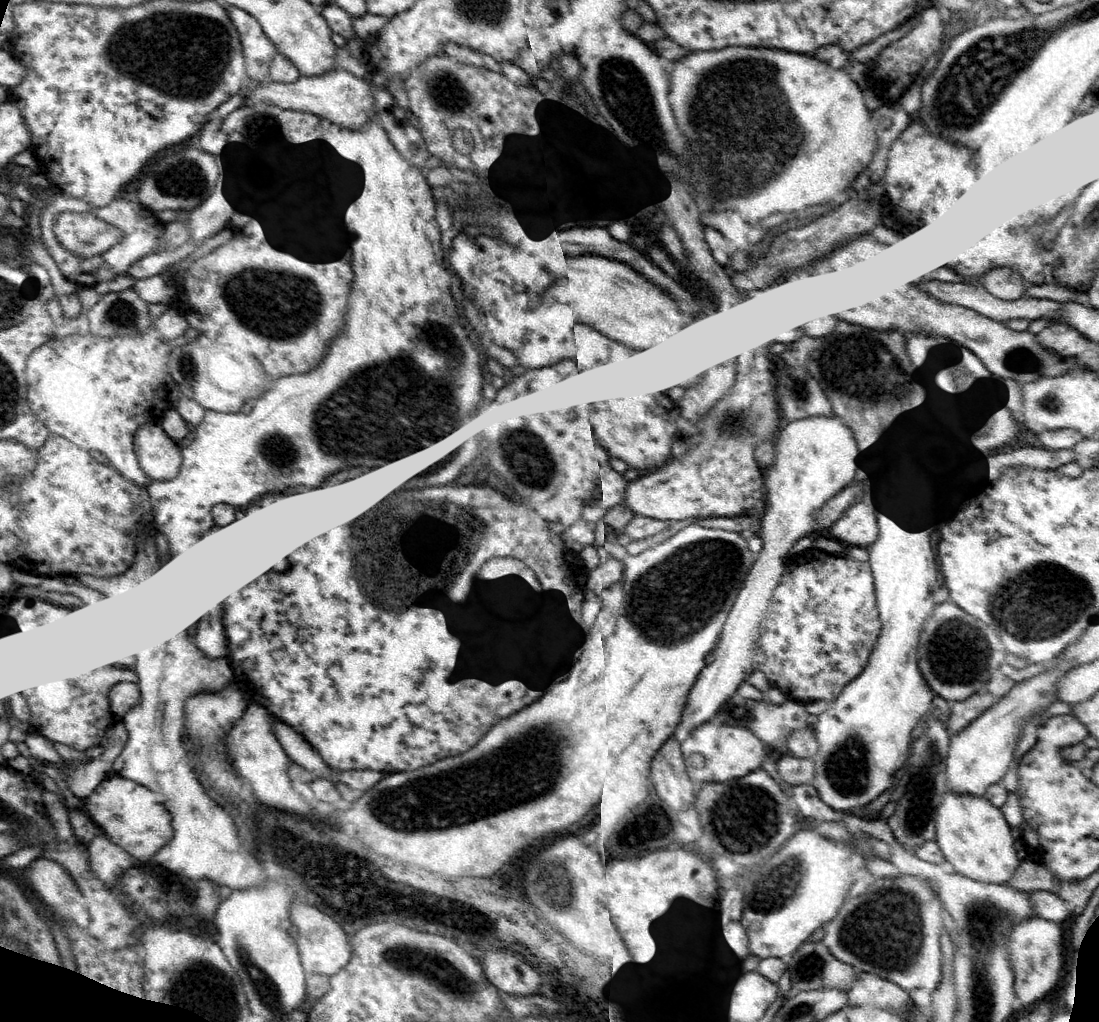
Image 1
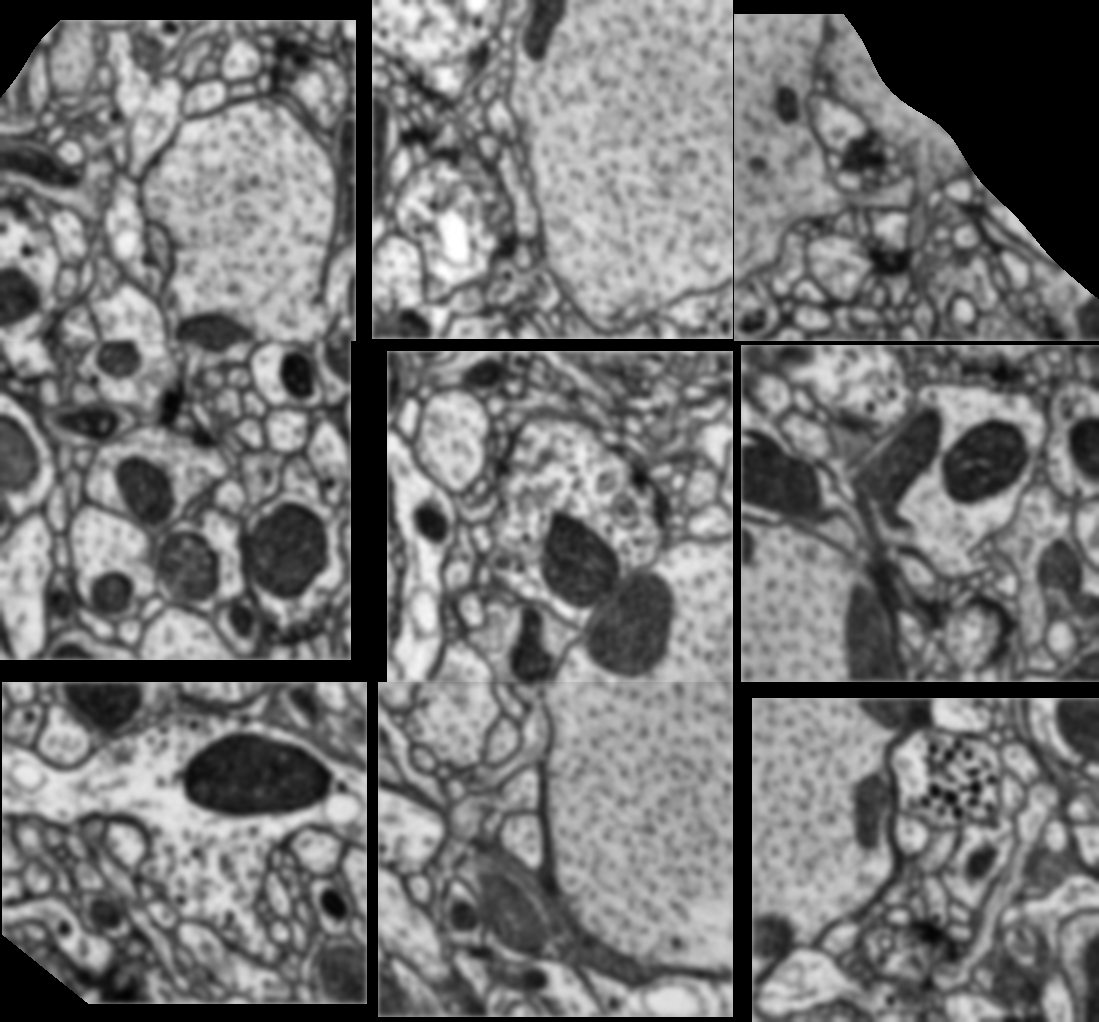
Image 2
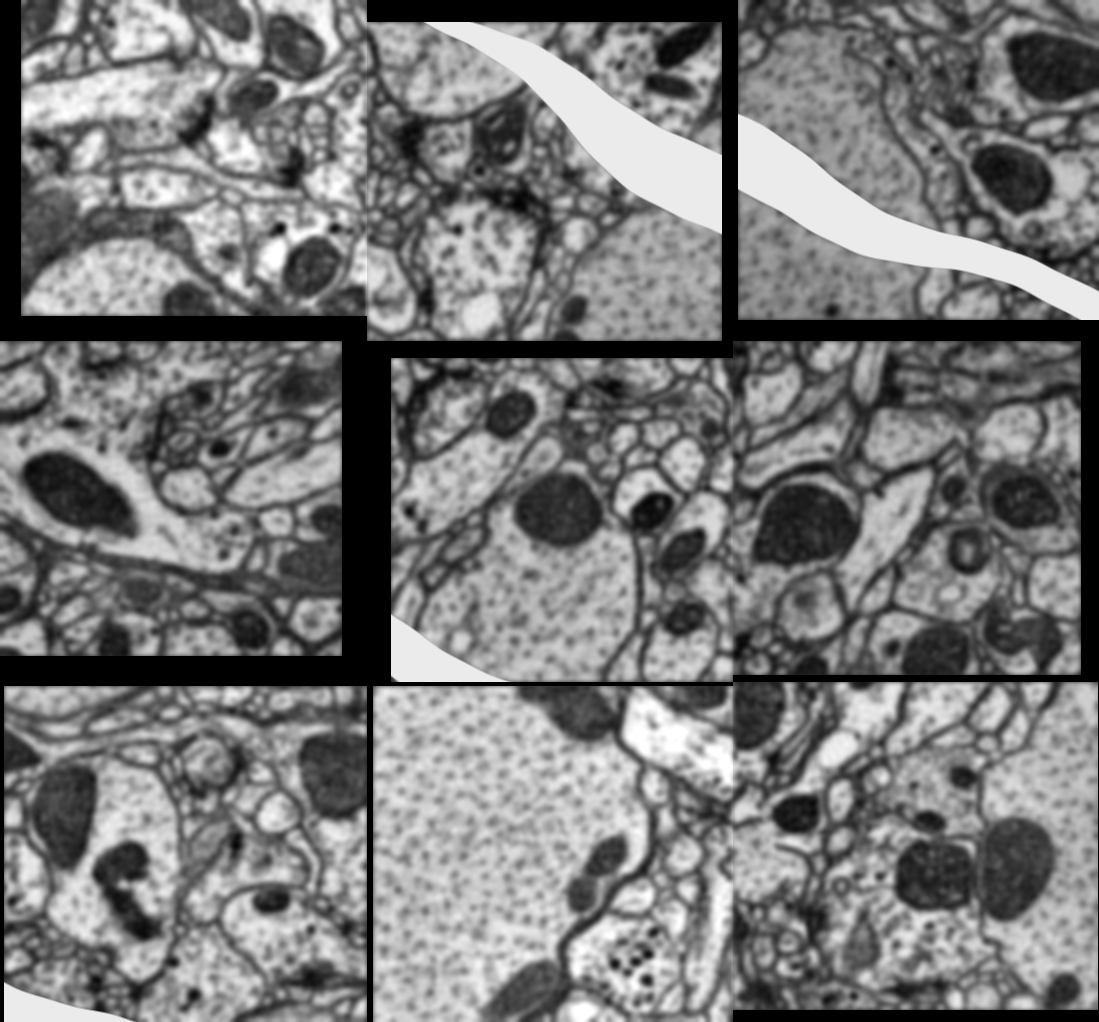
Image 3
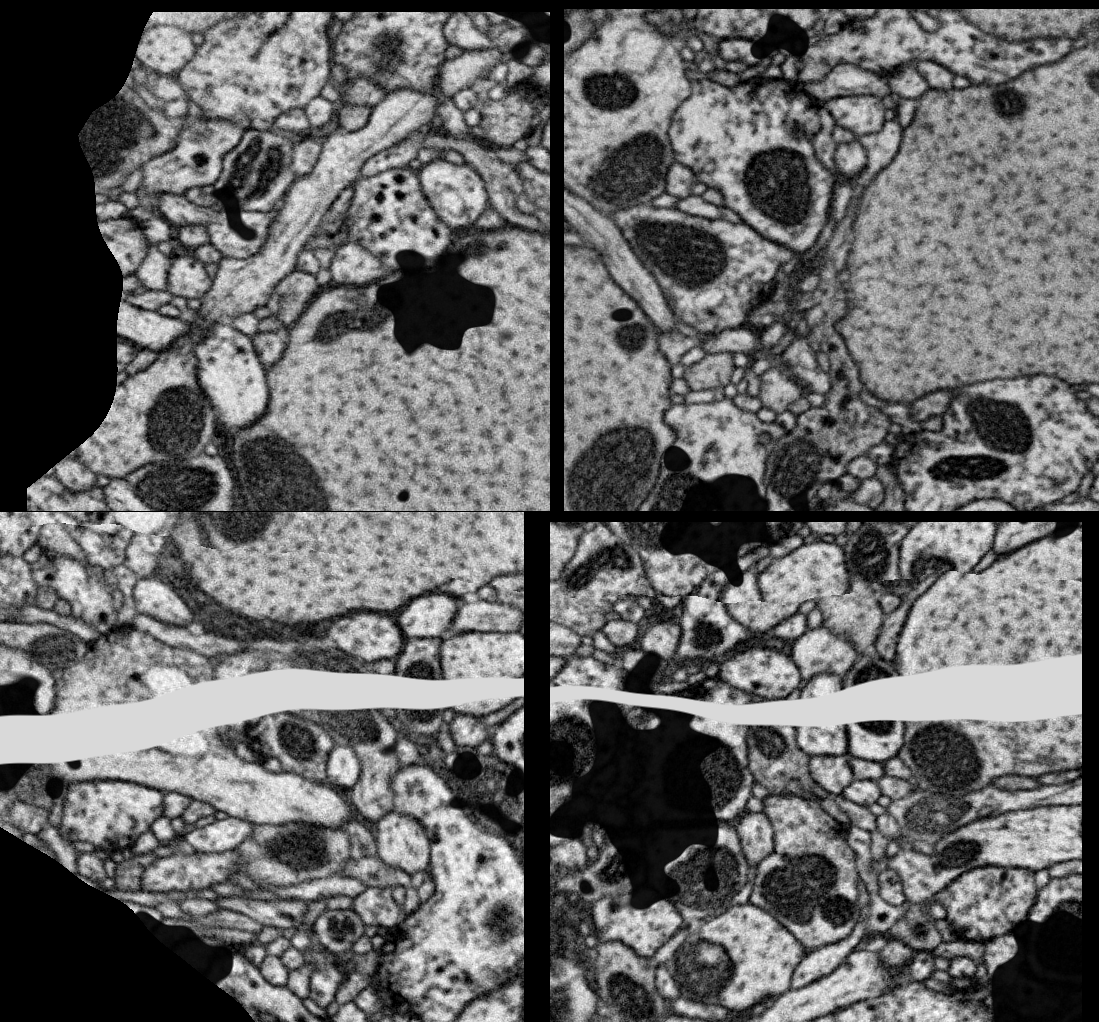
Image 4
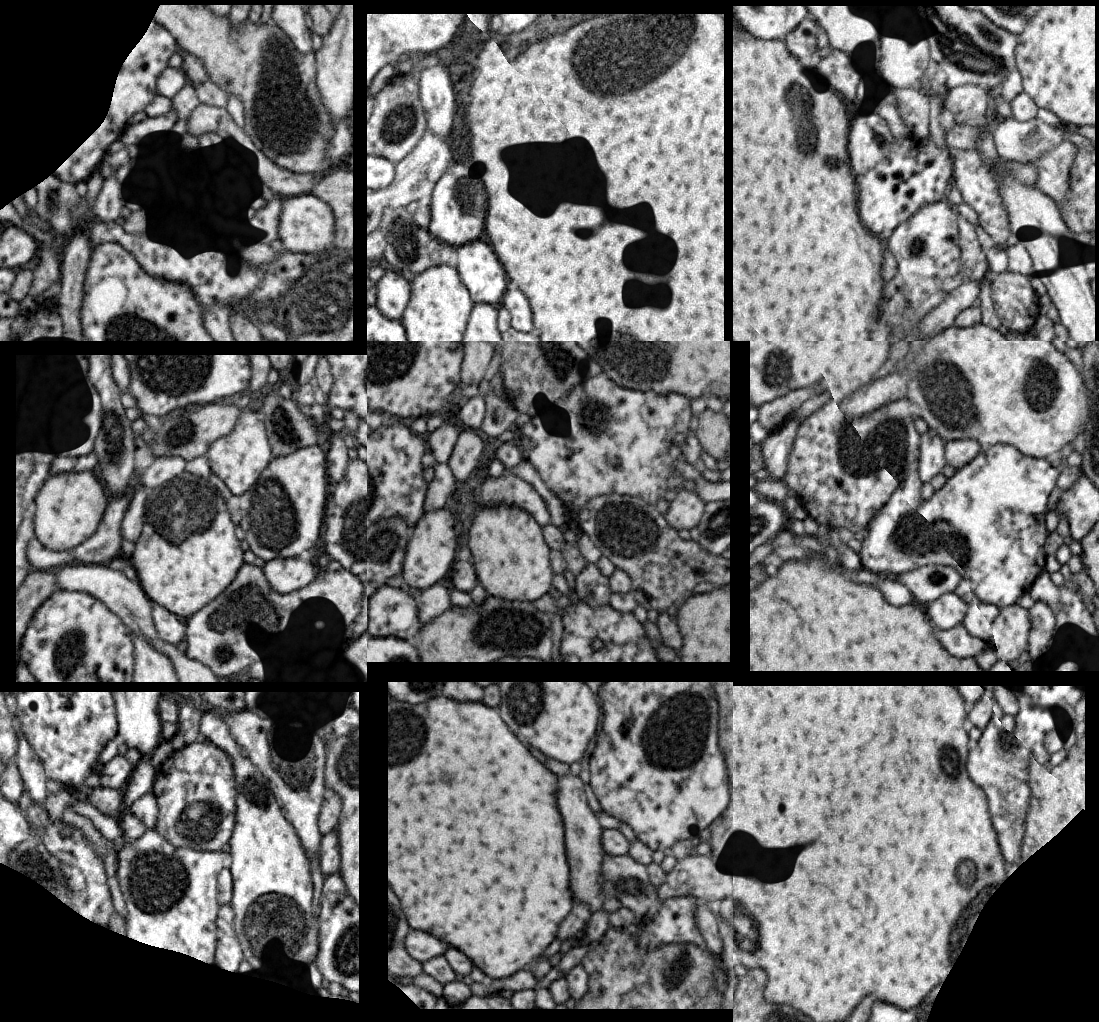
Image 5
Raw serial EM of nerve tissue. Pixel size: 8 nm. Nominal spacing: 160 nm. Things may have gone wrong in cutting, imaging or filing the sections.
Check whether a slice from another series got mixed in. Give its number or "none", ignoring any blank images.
1

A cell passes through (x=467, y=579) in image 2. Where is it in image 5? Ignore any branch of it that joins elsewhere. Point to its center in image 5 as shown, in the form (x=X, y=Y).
(x=468, y=452)

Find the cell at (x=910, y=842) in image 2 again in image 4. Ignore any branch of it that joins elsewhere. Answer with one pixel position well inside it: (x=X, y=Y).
(x=353, y=264)

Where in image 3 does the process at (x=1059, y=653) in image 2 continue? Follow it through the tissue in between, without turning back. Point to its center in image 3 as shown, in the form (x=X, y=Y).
(x=276, y=814)

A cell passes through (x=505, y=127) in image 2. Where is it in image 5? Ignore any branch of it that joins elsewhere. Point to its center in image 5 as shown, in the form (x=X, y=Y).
(x=695, y=874)

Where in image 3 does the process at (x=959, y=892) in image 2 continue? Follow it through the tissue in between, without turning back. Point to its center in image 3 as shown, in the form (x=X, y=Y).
(x=686, y=889)

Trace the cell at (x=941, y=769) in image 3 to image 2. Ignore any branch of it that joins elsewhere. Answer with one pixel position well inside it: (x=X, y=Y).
(x=523, y=643)

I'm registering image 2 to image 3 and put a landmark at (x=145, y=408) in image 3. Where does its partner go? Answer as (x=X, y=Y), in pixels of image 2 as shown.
(x=244, y=888)

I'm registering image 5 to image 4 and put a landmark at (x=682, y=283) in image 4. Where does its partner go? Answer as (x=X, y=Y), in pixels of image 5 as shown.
(x=828, y=428)

